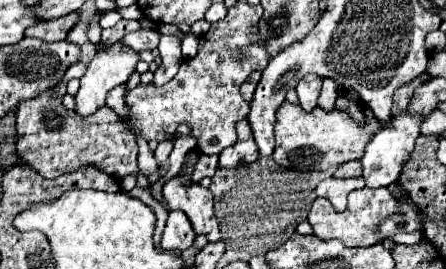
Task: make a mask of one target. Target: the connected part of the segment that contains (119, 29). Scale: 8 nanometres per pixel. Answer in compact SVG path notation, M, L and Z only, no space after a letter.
M122 19L118 21L114 27L110 29L102 29L101 32L101 43L110 46L114 43L118 43L126 33L132 33L132 31L138 31L142 25L140 21L128 21L128 19Z

